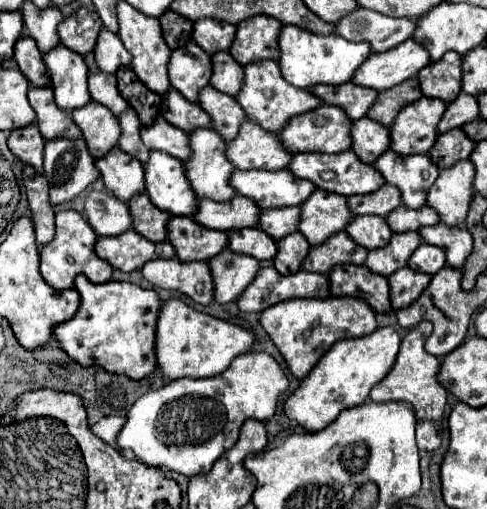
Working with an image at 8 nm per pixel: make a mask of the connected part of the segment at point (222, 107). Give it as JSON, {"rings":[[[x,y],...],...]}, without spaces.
{"rings":[[[207,85],[199,93],[199,105],[211,115],[213,129],[225,139],[231,141],[239,133],[239,127],[243,121],[247,121],[245,111],[235,101],[235,97],[229,97],[221,91],[215,91],[211,85]]]}

